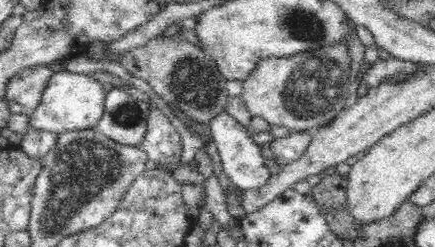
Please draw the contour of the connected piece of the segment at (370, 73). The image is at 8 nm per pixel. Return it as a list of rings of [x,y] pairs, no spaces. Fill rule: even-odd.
[[[389,57],[388,59],[379,59],[372,67],[361,77],[361,84],[367,89],[383,83],[383,80],[400,80],[410,76],[416,70],[416,64],[404,60]]]

